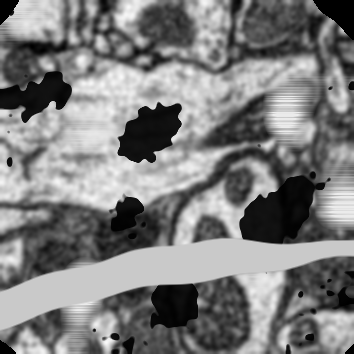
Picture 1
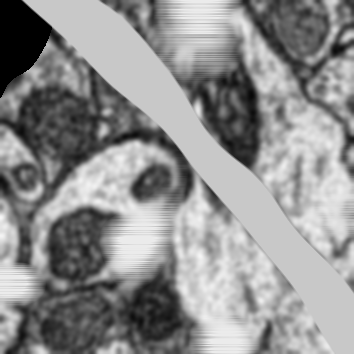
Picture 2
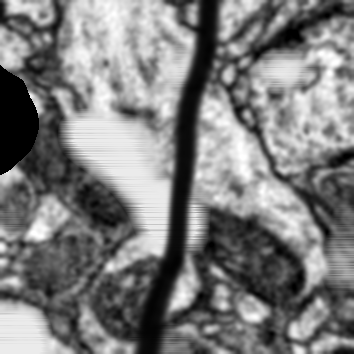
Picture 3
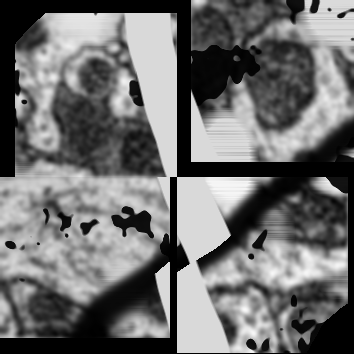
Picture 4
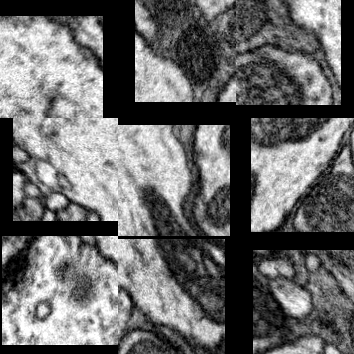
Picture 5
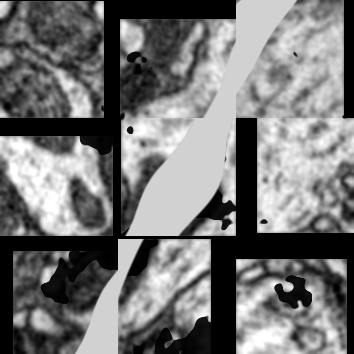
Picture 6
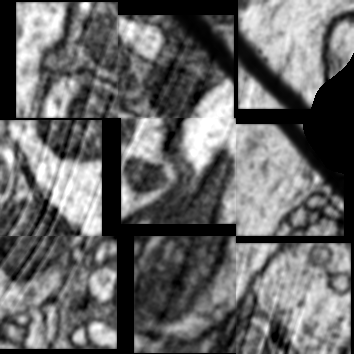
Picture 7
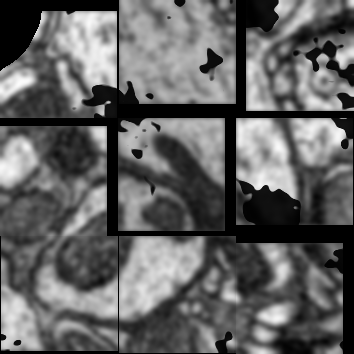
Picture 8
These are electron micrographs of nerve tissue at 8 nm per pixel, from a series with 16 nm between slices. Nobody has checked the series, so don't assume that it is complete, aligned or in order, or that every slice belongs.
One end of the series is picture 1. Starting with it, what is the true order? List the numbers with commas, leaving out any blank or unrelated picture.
1, 2, 4, 5, 3, 7, 6, 8

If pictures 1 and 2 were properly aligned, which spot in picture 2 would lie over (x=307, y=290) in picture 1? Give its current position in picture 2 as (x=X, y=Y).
(x=54, y=154)

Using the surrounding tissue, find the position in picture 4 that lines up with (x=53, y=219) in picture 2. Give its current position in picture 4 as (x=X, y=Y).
(x=315, y=52)

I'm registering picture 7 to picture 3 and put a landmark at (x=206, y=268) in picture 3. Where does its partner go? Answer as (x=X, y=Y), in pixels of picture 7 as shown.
(x=144, y=215)

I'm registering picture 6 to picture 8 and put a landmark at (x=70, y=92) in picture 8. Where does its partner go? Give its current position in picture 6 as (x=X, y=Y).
(x=182, y=56)

